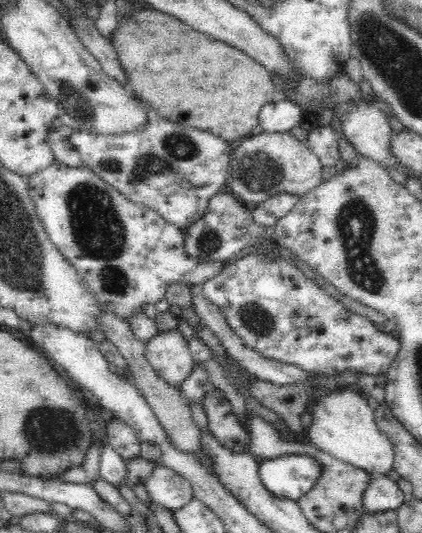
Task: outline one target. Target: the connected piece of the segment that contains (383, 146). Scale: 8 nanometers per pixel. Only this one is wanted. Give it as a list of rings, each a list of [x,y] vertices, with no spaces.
[[[362,100],[355,105],[344,101],[336,105],[333,112],[341,122],[344,138],[359,156],[380,162],[388,171],[400,163],[390,151],[393,128],[376,105],[368,105]]]

